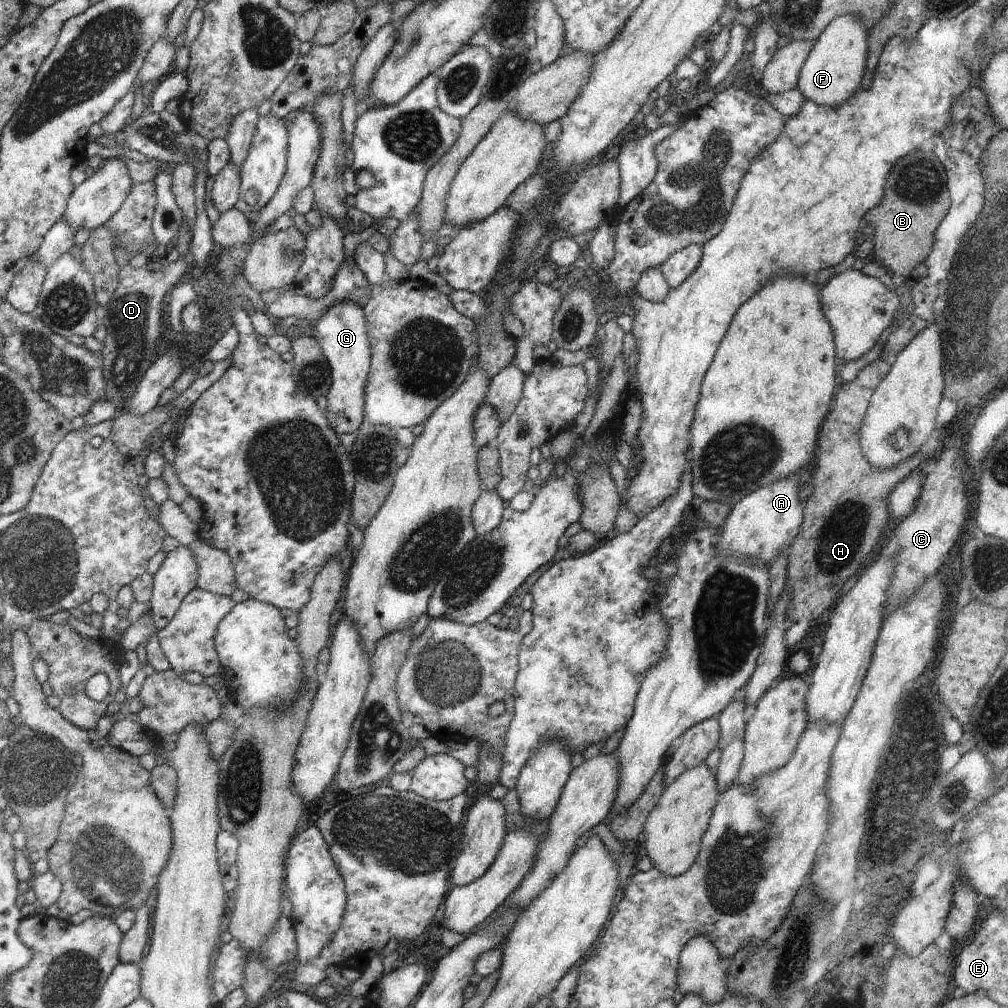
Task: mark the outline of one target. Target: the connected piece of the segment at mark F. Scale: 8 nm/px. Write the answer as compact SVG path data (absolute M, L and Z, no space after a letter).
M844 14L842 18L830 22L815 41L802 66L798 80L798 90L802 92L802 96L826 107L840 106L844 100L848 100L861 88L868 58L868 37L869 31L862 20L852 18L852 14Z

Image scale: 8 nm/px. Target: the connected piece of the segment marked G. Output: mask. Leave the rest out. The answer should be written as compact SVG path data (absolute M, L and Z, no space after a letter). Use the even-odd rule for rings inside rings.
M338 302L326 314L315 320L310 336L316 340L331 369L332 388L325 396L328 410L324 414L330 428L338 434L352 434L364 422L364 388L371 364L368 322L362 306L354 302Z

